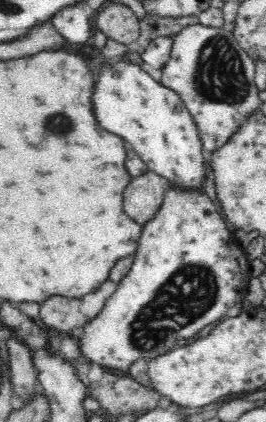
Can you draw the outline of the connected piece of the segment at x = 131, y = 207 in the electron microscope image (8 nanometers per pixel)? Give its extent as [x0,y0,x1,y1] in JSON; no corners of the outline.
[124,170,170,225]

